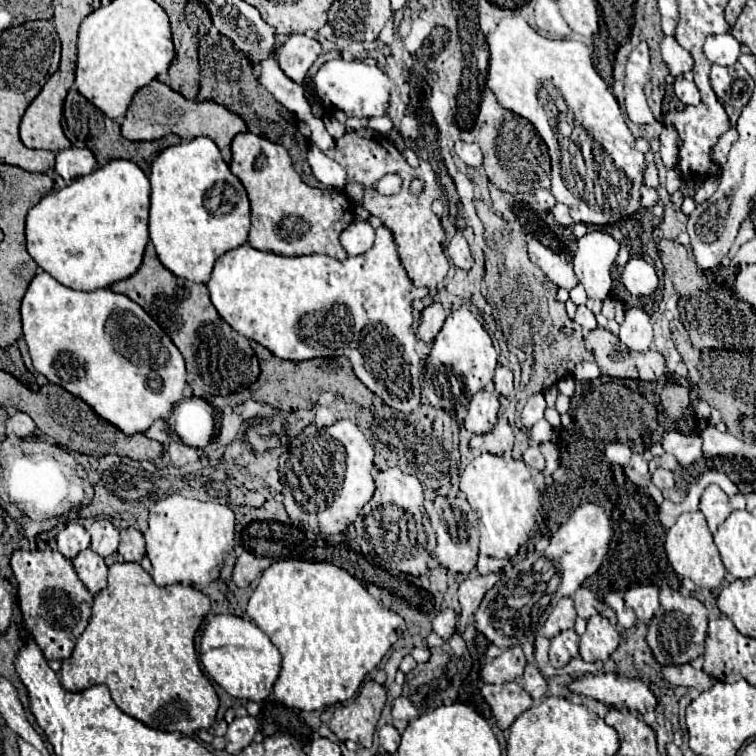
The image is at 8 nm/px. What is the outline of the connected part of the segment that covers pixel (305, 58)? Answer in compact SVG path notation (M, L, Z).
M294 34L294 36L288 36L286 44L278 50L276 58L284 74L304 86L306 72L320 54L322 50L320 50L318 40L304 34Z

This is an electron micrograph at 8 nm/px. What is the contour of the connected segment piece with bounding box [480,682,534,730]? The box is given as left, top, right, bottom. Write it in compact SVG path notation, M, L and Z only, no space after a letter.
M508 682L500 686L484 684L480 692L492 708L492 714L502 730L508 730L510 724L534 704L532 696L518 682Z

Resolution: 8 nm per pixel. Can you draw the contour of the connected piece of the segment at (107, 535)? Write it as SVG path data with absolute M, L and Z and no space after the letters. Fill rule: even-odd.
M100 518L96 520L90 528L88 528L90 536L92 536L92 544L90 548L100 554L100 556L110 556L116 552L118 548L118 530L114 528L114 524L108 518Z

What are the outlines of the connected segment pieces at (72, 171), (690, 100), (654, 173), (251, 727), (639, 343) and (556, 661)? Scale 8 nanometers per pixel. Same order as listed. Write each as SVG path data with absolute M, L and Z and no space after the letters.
M66 148L56 152L56 172L66 180L90 174L96 168L96 158L88 148Z
M676 80L674 82L674 92L684 104L698 104L700 102L700 92L692 80Z
M650 162L646 172L644 172L644 184L648 188L656 188L658 186L658 166L654 162Z
M252 716L234 718L234 722L228 726L228 732L226 732L226 752L238 754L240 750L244 750L252 742L256 730L258 730L256 718Z
M632 308L630 312L626 312L618 338L628 350L634 352L648 350L652 346L652 324L648 314L640 308Z
M564 630L552 638L550 664L554 668L566 666L574 656L578 656L578 634L574 630Z

